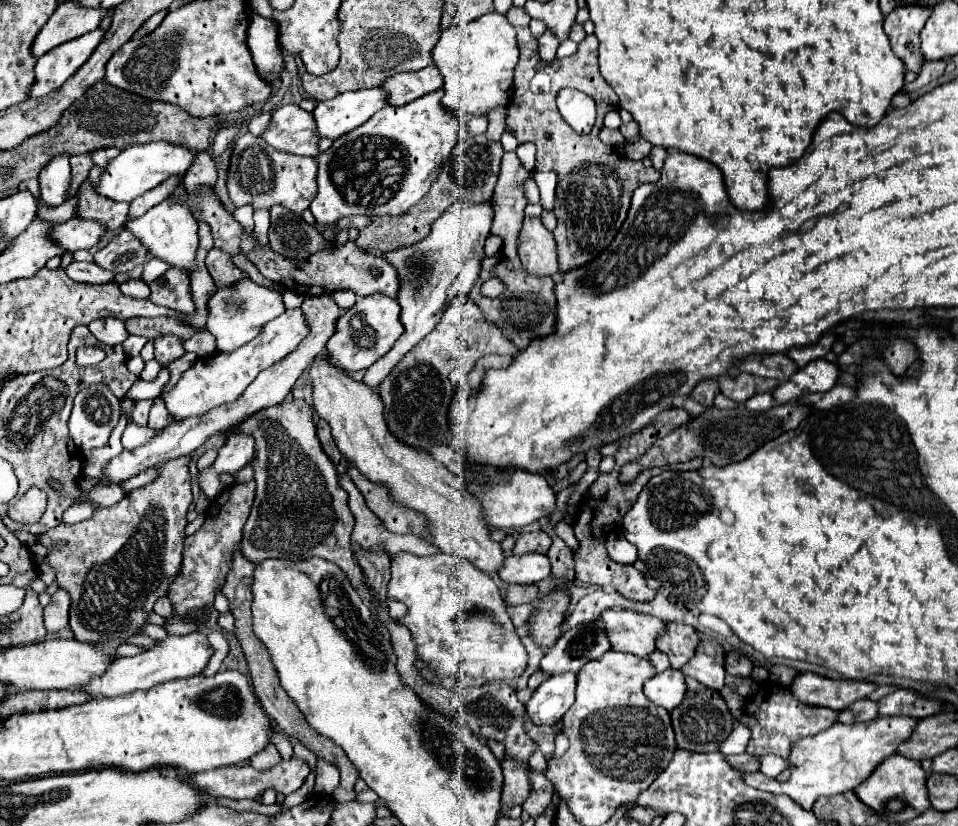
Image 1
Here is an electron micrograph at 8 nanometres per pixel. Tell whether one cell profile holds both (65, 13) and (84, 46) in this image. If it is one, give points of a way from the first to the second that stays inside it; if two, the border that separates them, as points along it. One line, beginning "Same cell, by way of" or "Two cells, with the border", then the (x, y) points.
Two cells, with the border (37, 59), (40, 59), (50, 50), (57, 48), (60, 44), (75, 40), (100, 27)

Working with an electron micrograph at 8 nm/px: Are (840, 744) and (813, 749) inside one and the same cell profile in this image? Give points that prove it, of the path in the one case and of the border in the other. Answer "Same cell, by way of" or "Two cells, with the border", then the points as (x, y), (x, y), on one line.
Same cell, by way of (826, 749)

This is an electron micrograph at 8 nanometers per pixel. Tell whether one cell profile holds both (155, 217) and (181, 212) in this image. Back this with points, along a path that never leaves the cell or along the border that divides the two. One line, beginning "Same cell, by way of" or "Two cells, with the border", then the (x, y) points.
Same cell, by way of (168, 214)

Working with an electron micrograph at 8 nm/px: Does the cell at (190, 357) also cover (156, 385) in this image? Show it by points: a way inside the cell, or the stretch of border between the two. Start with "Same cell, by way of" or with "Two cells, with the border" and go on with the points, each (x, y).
Two cells, with the border (163, 393), (163, 388), (170, 380), (170, 370), (166, 367)

